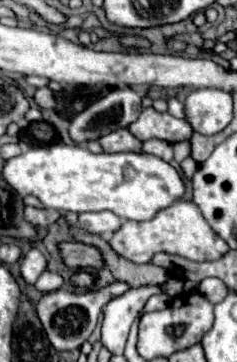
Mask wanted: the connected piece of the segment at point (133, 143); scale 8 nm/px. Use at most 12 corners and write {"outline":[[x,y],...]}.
{"outline":[[115,129],[99,143],[105,153],[141,151],[127,129]]}

